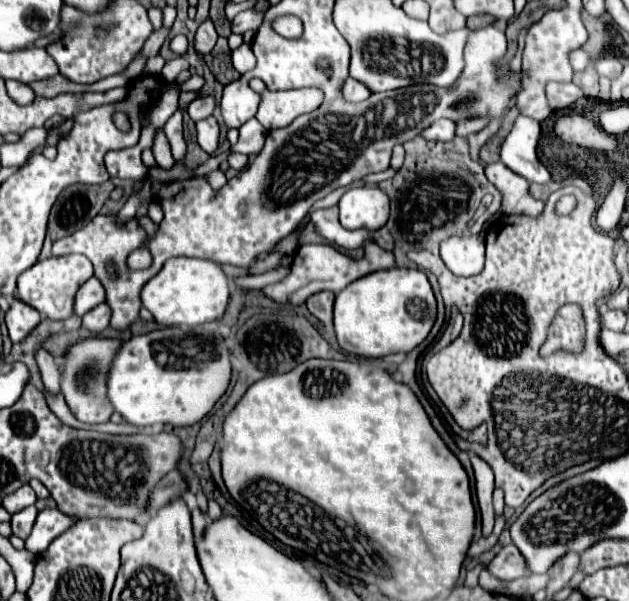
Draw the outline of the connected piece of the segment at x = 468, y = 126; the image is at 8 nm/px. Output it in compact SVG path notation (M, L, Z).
M476 119L476 121L462 121L462 123L458 123L458 135L466 137L470 133L478 133L480 129L484 129L486 123L488 121L480 121L480 119Z

